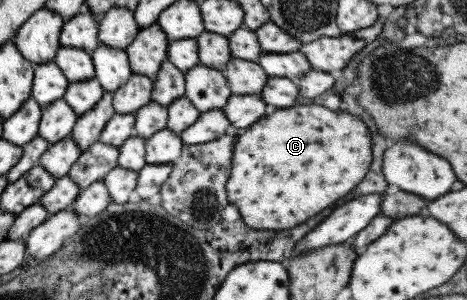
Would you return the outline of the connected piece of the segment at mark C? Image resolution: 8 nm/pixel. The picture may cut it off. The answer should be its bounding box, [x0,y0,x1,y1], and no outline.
[225,106,371,230]

